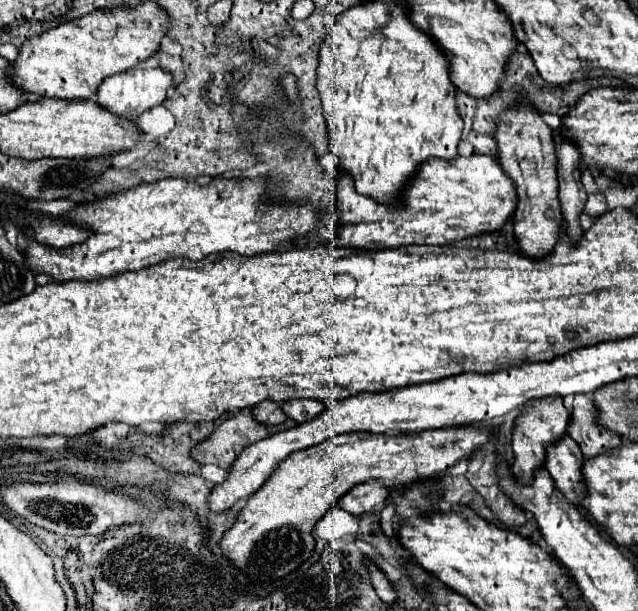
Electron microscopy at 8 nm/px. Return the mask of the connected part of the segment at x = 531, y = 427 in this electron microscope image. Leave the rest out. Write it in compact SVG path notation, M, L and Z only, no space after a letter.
M559 396L547 398L547 400L537 400L533 402L531 408L523 410L517 418L515 418L515 426L513 426L513 452L515 452L515 462L513 462L513 478L527 486L533 482L533 476L539 468L543 468L545 464L545 452L551 444L555 444L557 440L563 438L565 430L569 424L569 412L563 406L563 400Z

